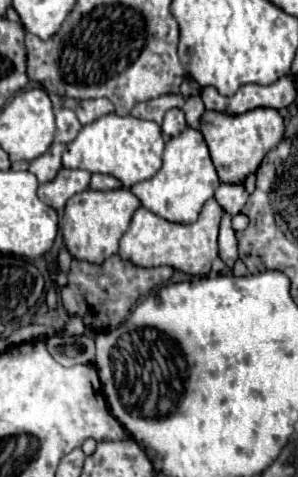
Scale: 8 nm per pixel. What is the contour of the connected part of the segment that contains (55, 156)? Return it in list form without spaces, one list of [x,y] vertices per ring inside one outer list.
[[[54,141],[46,153],[42,153],[40,157],[36,157],[34,161],[30,161],[30,171],[36,175],[36,179],[40,183],[46,183],[46,181],[52,181],[60,167],[62,167],[62,151],[64,151],[64,145]]]

